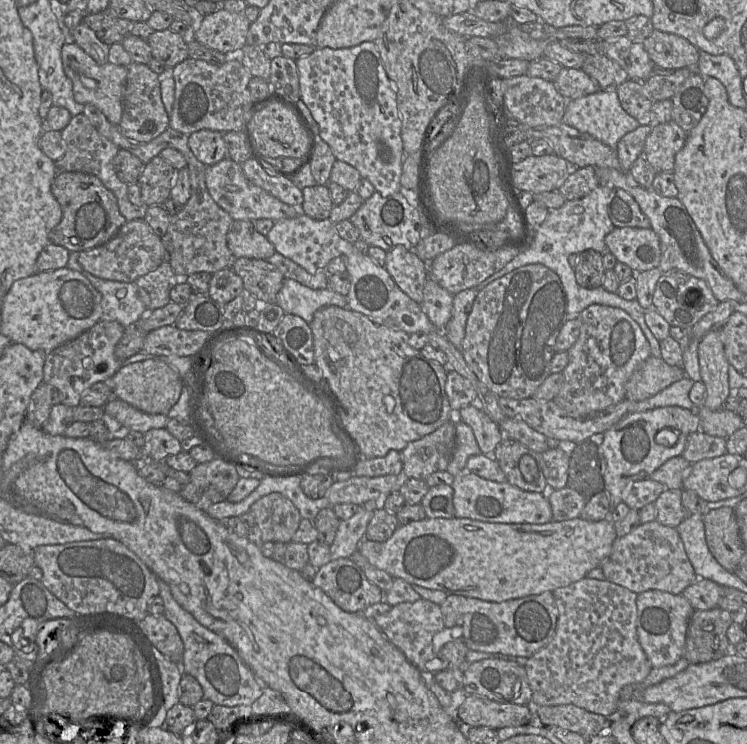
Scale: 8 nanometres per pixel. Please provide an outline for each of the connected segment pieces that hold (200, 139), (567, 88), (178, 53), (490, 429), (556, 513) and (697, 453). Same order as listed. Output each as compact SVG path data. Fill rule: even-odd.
M202 129L188 136L188 146L194 156L204 165L212 166L227 157L223 134Z
M562 67L553 81L557 91L567 100L573 100L601 90L599 84L581 69Z
M169 28L154 31L147 42L151 47L153 58L166 68L174 68L189 57L186 39Z
M477 403L469 404L455 414L458 420L473 431L481 453L493 457L496 447L505 437L499 425L493 422Z
M567 486L558 490L549 490L547 498L551 505L553 521L580 517L587 503L587 499L583 495Z
M701 430L688 436L686 447L681 454L691 464L703 459L719 457L726 453L727 439L708 435Z

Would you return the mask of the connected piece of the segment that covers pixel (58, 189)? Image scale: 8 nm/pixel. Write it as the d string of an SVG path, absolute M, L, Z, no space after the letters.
M59 173L52 182L51 191L62 209L62 219L50 232L49 241L69 252L80 253L106 244L127 222L119 211L116 196L94 175Z

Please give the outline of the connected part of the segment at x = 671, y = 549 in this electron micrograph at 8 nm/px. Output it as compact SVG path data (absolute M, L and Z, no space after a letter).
M657 520L639 524L627 535L617 537L612 545L611 553L600 567L606 580L636 594L648 590L681 594L698 578L677 528L662 525Z

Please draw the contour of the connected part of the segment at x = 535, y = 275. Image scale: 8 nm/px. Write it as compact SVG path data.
M527 264L485 286L468 315L461 353L468 367L497 397L530 398L550 375L557 336L570 319L558 275L543 264Z

